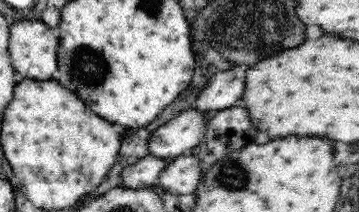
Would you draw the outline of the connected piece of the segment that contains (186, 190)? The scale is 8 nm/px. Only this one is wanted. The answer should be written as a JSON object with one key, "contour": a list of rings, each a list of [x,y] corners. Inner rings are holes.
{"contour":[[[186,153],[169,160],[166,167],[158,174],[157,186],[175,196],[193,194],[202,174],[198,157]]]}

